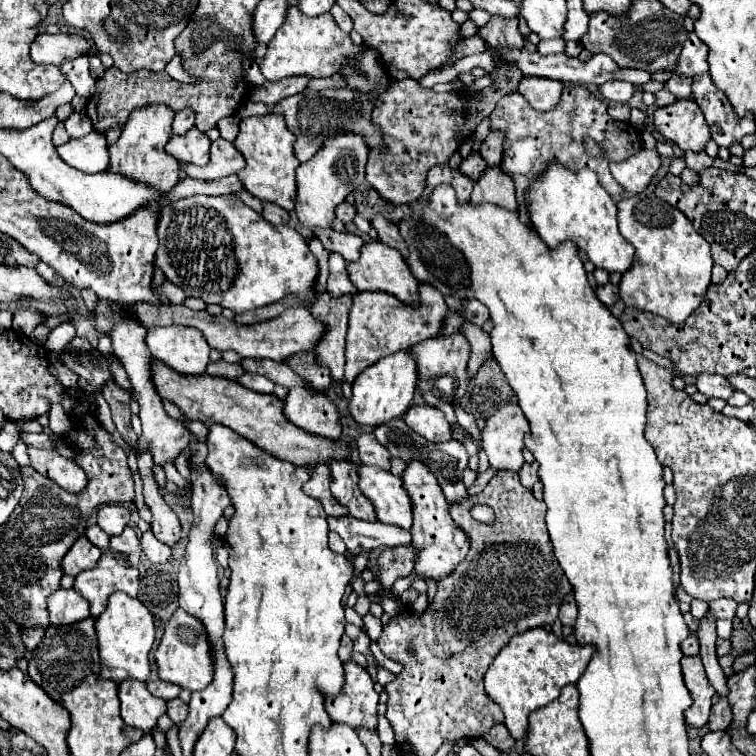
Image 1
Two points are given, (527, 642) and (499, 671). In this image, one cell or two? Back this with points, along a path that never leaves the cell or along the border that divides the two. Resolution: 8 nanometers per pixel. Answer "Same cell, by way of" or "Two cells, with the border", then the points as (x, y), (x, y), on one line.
Same cell, by way of (499, 664)

